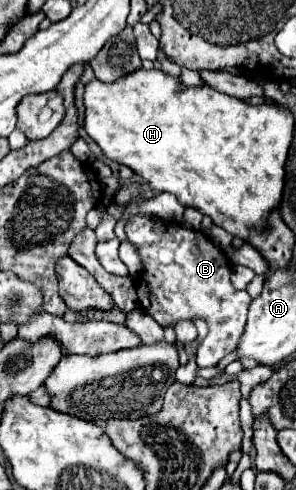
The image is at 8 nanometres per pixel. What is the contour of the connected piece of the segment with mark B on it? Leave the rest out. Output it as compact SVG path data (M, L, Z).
M148 213L126 221L126 237L136 245L146 273L146 279L140 279L138 285L140 307L162 327L174 325L180 319L206 319L208 335L198 347L198 367L214 367L224 355L232 353L244 331L252 297L232 285L232 267L220 247L216 249L202 231Z

